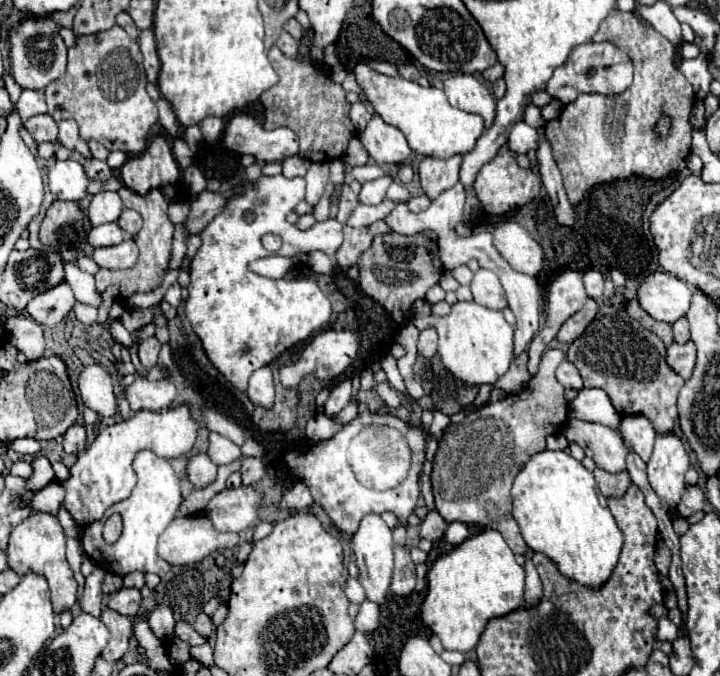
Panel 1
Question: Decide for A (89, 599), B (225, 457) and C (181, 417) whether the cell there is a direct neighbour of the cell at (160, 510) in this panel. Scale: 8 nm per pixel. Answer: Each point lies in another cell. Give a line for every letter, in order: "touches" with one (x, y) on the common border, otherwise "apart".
A: touches (101, 566)
B: apart
C: touches (135, 473)

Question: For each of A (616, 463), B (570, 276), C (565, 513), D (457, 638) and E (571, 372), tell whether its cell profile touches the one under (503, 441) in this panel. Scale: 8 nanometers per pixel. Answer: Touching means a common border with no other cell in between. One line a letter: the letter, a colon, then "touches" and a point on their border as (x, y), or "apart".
A: touches (564, 424)
B: touches (539, 363)
C: touches (510, 500)
D: touches (503, 538)
E: touches (556, 376)

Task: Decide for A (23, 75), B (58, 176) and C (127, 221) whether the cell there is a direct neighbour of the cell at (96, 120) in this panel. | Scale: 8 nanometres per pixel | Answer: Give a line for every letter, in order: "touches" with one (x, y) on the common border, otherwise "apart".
A: touches (63, 73)
B: apart
C: apart

